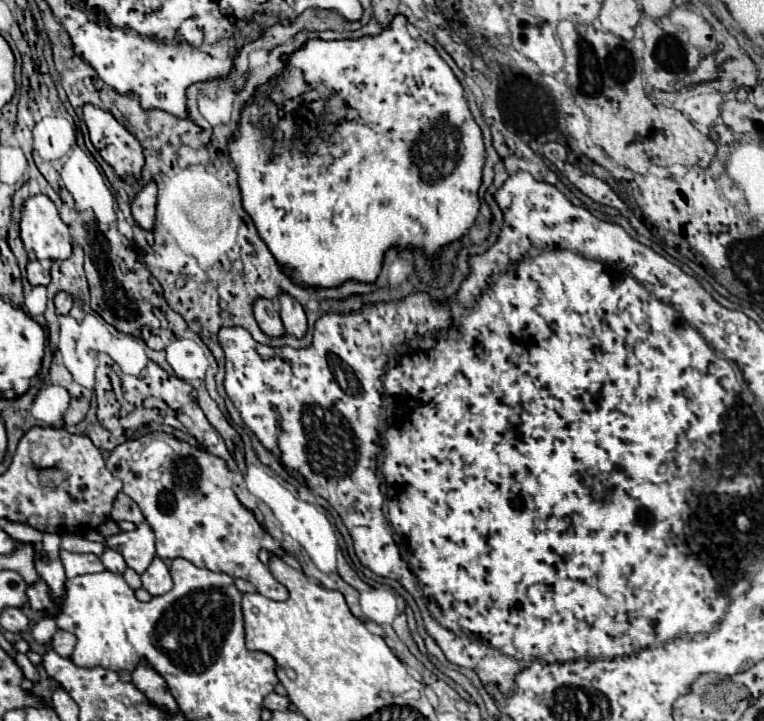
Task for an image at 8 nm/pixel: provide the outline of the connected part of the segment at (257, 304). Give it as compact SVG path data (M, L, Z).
M256 298L254 300L254 318L260 326L260 330L268 336L282 336L282 322L278 322L278 310L274 308L272 300L266 298Z

